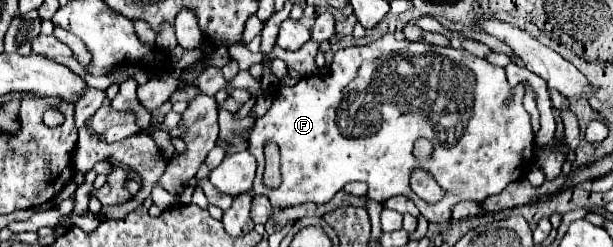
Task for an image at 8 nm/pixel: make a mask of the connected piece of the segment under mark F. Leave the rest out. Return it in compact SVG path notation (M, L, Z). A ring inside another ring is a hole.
M387 33L369 45L341 49L333 57L333 71L329 75L311 75L303 77L295 87L279 87L271 109L257 121L255 131L249 139L249 153L257 159L253 193L265 195L273 207L291 207L307 201L327 203L347 183L363 181L369 185L369 199L383 203L393 195L405 195L415 201L427 221L449 221L451 207L455 203L483 201L491 195L497 195L511 181L525 177L525 173L531 169L531 163L535 161L535 141L529 113L521 105L523 93L525 87L521 83L517 87L509 87L503 67L495 67L481 57L453 47L435 47L423 41L413 43ZM419 137L429 139L434 146L431 157L423 161L413 155L413 143ZM267 139L275 141L281 151L283 183L279 189L267 189L261 183L265 167L263 143ZM415 167L423 167L435 175L437 183L445 191L445 197L441 201L427 203L411 191L409 175Z

